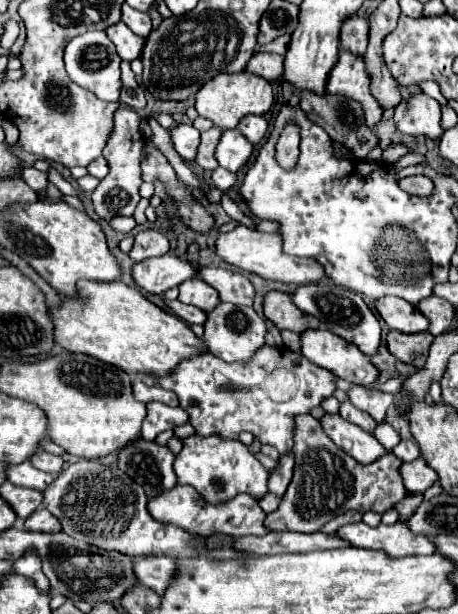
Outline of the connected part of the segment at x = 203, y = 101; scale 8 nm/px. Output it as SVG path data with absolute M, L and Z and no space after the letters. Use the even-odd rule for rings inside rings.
M238 72L238 74L218 74L218 78L206 82L196 94L196 110L200 116L214 122L222 130L238 128L238 122L250 114L268 114L274 106L274 90L268 80L258 74Z

